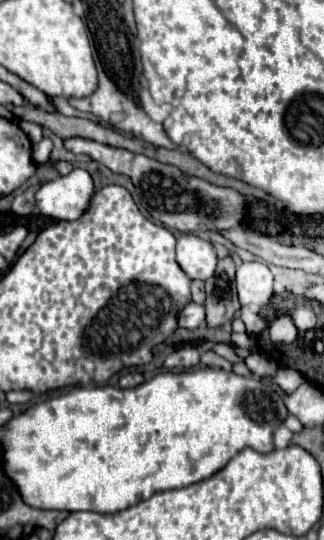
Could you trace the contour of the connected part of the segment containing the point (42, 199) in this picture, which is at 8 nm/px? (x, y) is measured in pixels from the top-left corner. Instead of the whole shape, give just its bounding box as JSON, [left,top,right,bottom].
[36,169,94,219]

